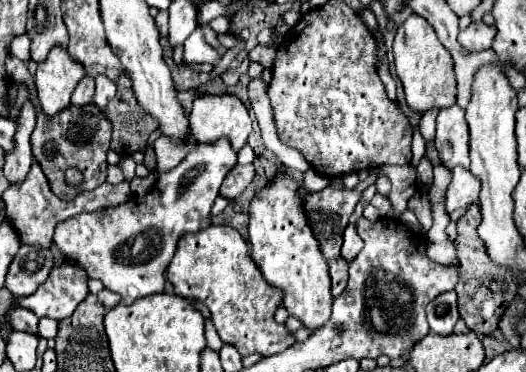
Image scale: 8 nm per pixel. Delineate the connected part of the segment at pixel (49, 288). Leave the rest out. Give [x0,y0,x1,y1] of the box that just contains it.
[16,262,88,320]

